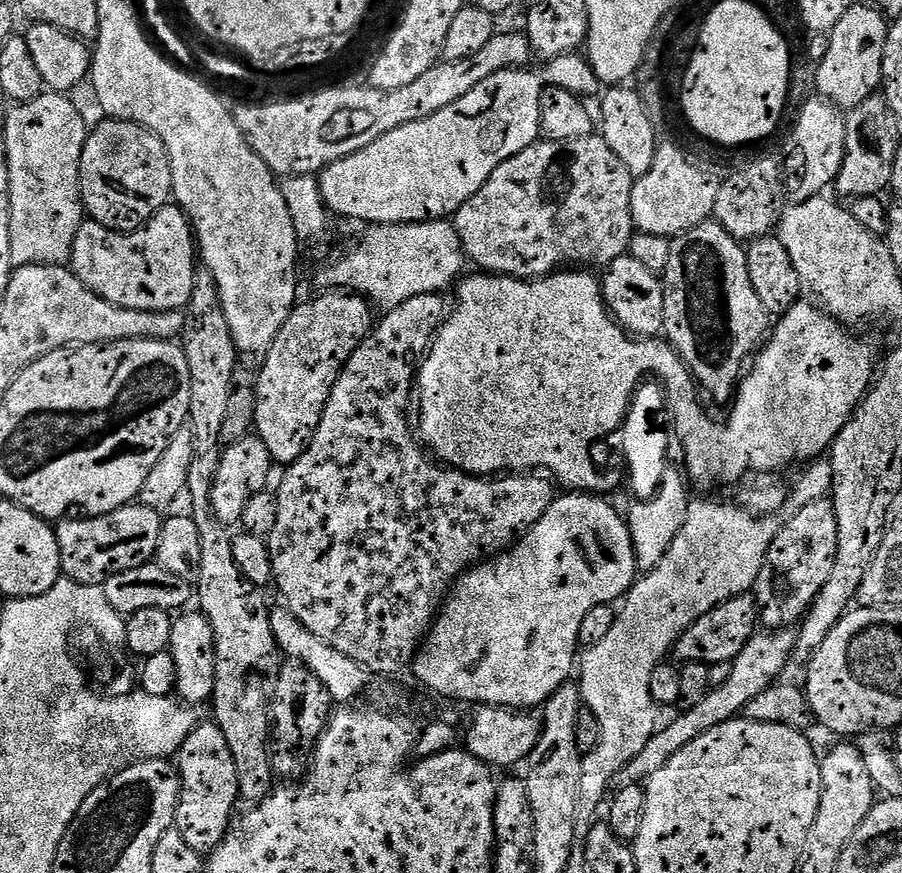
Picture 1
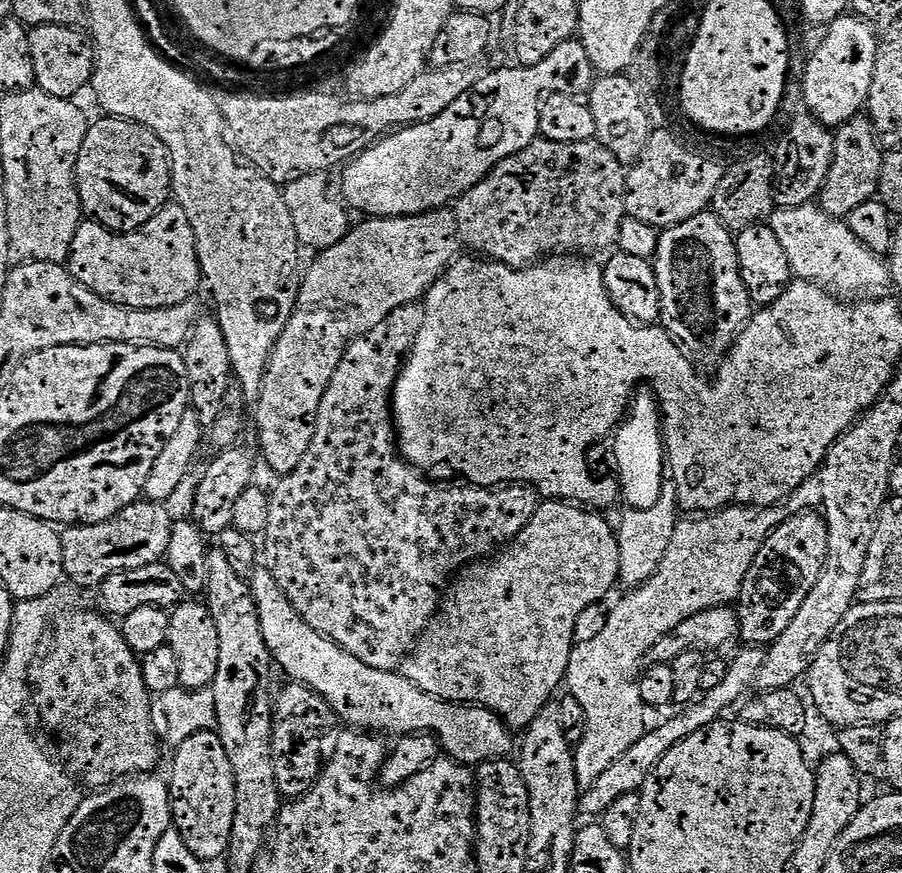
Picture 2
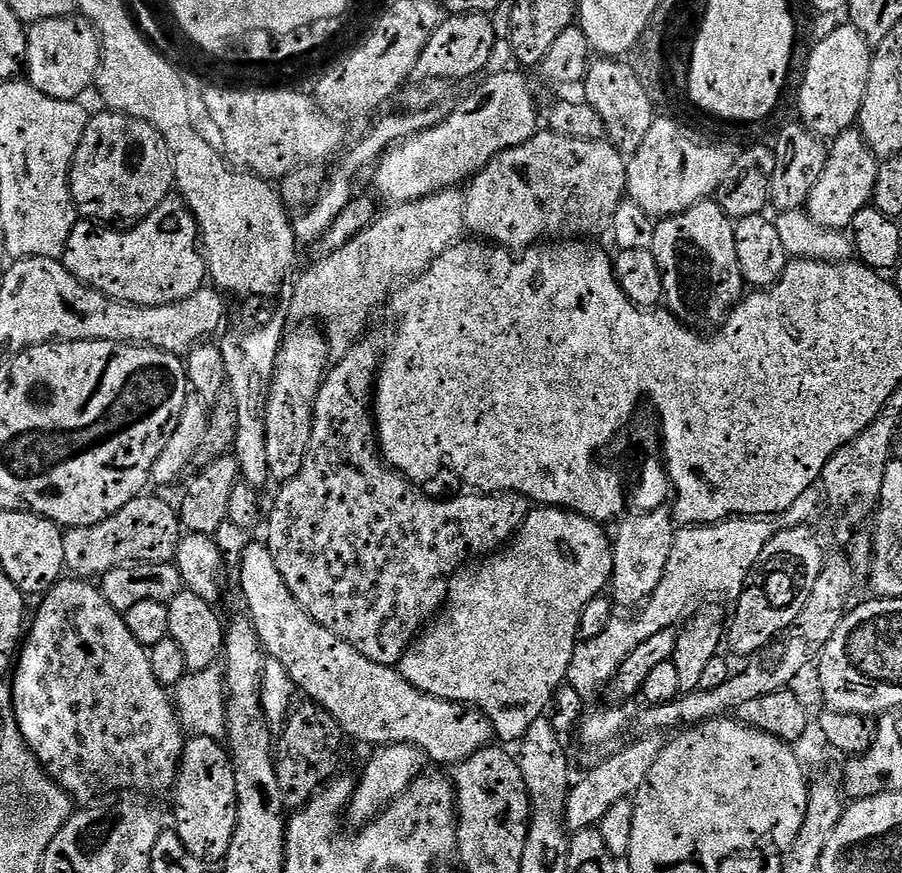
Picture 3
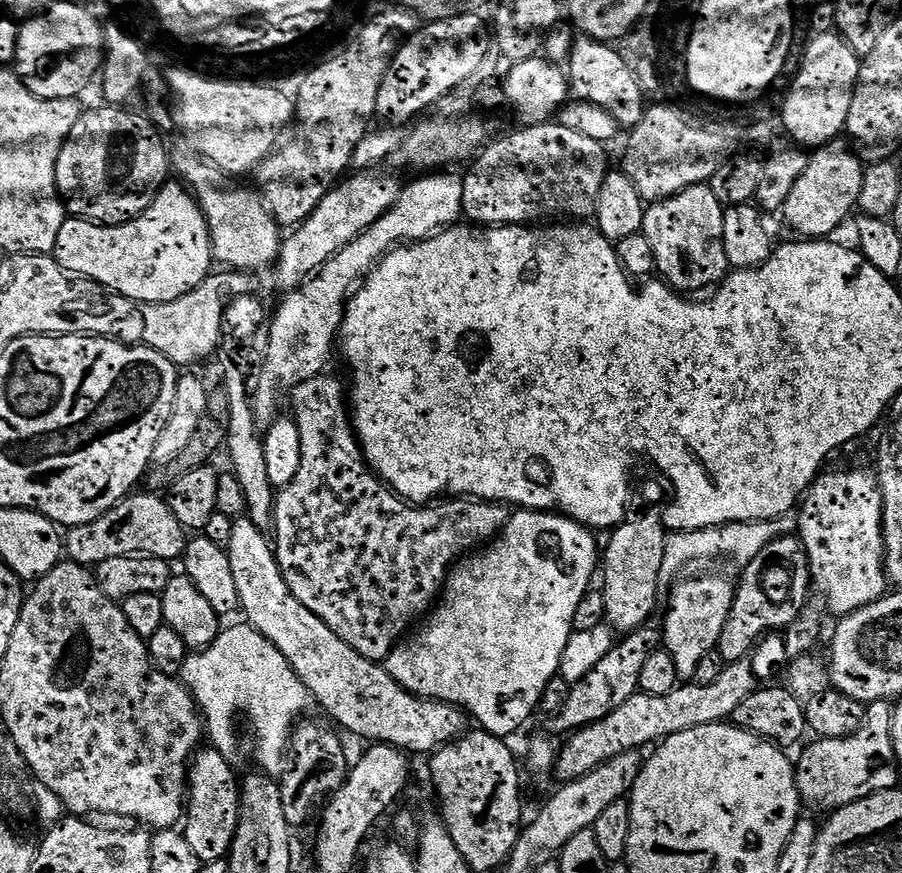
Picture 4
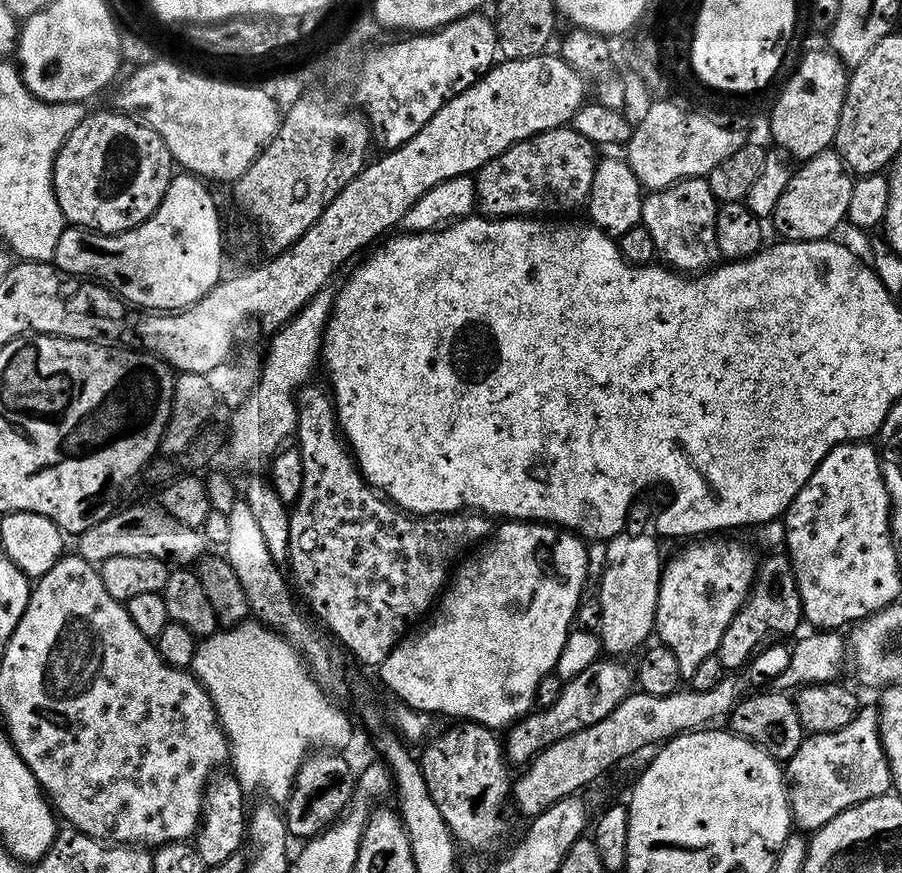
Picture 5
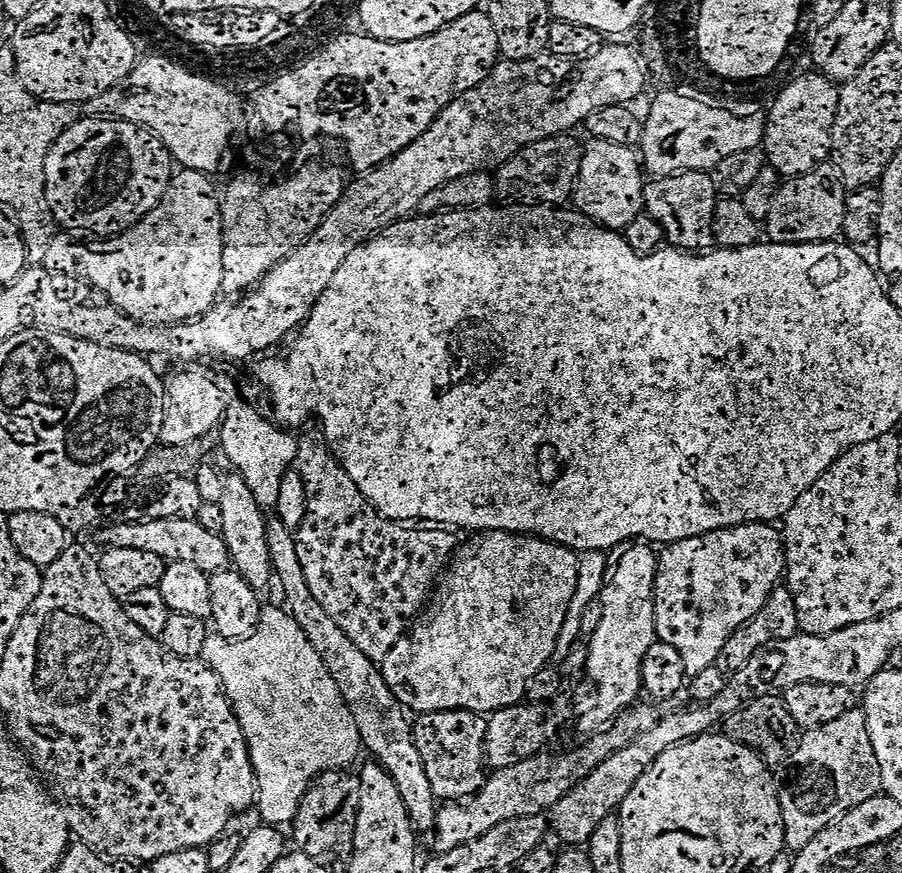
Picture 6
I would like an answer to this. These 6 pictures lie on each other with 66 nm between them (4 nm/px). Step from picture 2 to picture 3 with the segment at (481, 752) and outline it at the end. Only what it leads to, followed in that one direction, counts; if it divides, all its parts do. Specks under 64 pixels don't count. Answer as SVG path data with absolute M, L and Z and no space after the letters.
M249 543L246 554L238 569L240 588L244 591L246 615L252 621L254 630L260 639L265 653L271 659L282 662L286 666L286 674L290 674L293 685L309 696L313 705L325 708L338 722L341 733L345 737L353 736L364 744L383 746L385 744L409 744L418 746L428 755L429 761L435 764L455 766L466 762L478 750L489 747L493 743L494 733L490 718L480 709L470 704L459 704L453 700L443 700L426 696L422 690L410 686L406 678L395 668L379 664L354 650L342 638L338 638L326 626L314 622L310 614L290 594L290 586L278 574L278 566L274 566L274 558L270 554L267 543Z

